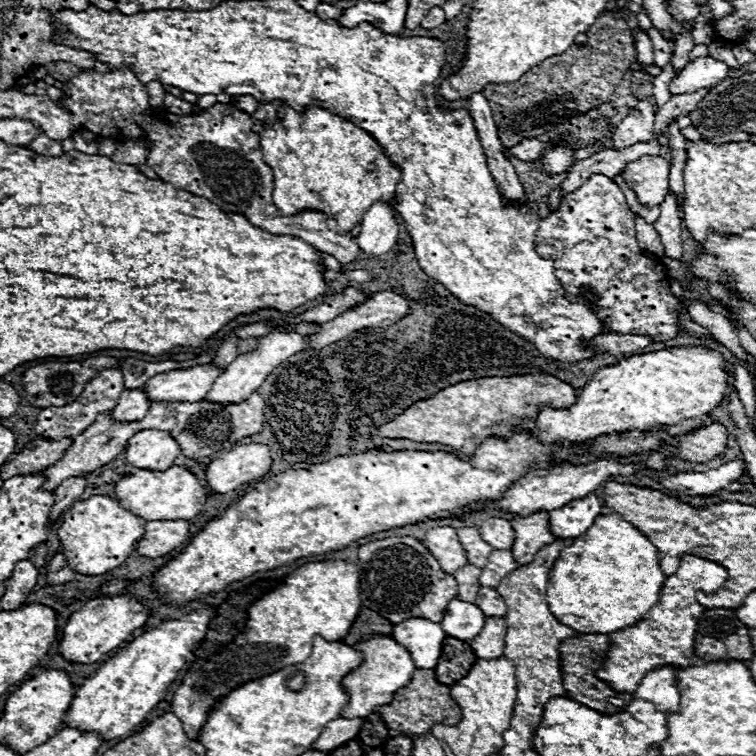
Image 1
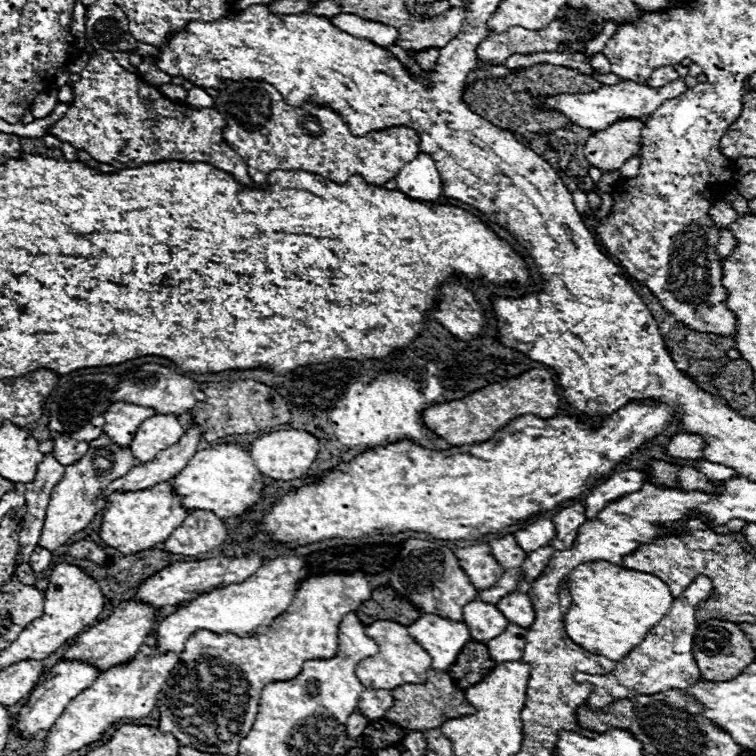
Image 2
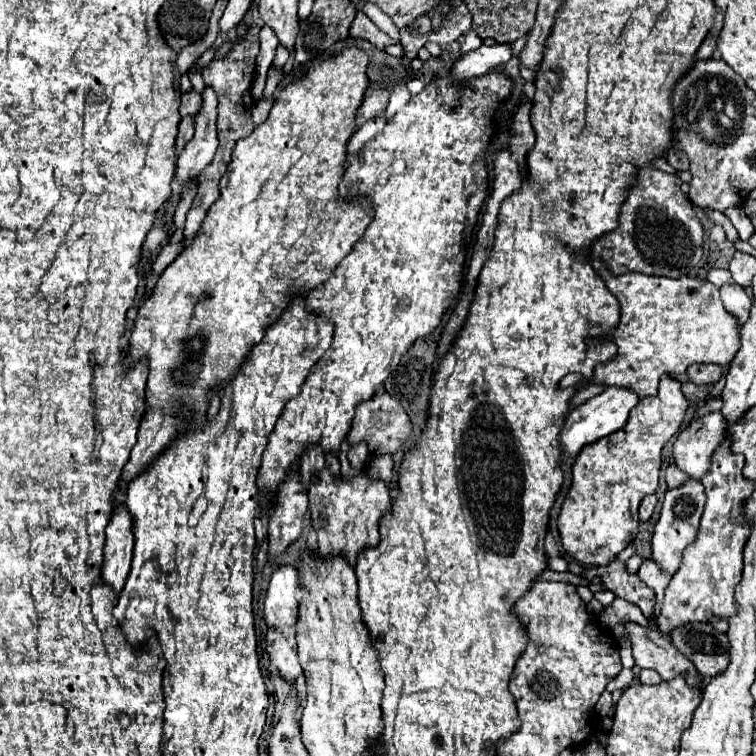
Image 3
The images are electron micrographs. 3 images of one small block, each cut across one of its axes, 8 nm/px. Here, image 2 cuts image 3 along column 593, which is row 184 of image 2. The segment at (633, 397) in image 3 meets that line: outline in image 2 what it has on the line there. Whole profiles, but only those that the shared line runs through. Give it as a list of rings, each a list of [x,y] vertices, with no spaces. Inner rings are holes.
[[[420,152],[416,160],[408,162],[396,176],[398,190],[412,200],[436,202],[442,196],[442,178],[434,166],[434,160]]]

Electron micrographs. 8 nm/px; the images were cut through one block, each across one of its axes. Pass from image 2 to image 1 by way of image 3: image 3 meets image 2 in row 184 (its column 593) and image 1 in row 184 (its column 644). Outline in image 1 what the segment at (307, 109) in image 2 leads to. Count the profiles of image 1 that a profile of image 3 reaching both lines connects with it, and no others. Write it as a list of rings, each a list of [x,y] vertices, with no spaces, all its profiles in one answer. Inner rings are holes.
[[[280,102],[264,104],[264,110],[252,112],[252,118],[254,128],[260,132],[264,162],[268,162],[268,166],[272,166],[274,170],[274,204],[284,216],[294,216],[302,210],[320,210],[328,218],[336,218],[338,232],[350,232],[362,222],[362,216],[374,202],[390,200],[394,196],[396,184],[400,182],[400,170],[382,154],[378,142],[372,136],[368,136],[368,132],[352,126],[352,122],[318,106],[310,106],[304,116],[296,114],[292,108],[286,108],[286,118],[278,120],[278,106],[274,104]],[[370,162],[376,162],[378,166],[374,172],[368,172]]]

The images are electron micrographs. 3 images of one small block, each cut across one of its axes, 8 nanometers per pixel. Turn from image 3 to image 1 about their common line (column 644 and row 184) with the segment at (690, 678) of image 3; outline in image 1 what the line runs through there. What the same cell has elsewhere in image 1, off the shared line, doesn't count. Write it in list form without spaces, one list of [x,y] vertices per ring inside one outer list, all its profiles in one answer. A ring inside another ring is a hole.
[[[644,156],[622,172],[622,178],[626,184],[636,192],[638,198],[646,206],[660,206],[664,196],[668,194],[668,176],[670,172],[669,162],[661,156]]]

